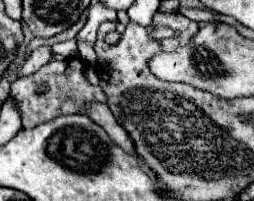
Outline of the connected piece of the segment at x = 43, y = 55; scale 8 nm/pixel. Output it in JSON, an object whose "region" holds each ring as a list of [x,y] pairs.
{"region":[[[39,47],[39,49],[35,49],[35,51],[29,55],[29,59],[25,61],[25,65],[21,67],[19,75],[31,75],[31,73],[35,73],[35,71],[37,71],[39,67],[43,67],[49,59],[51,59],[51,47]]]}

